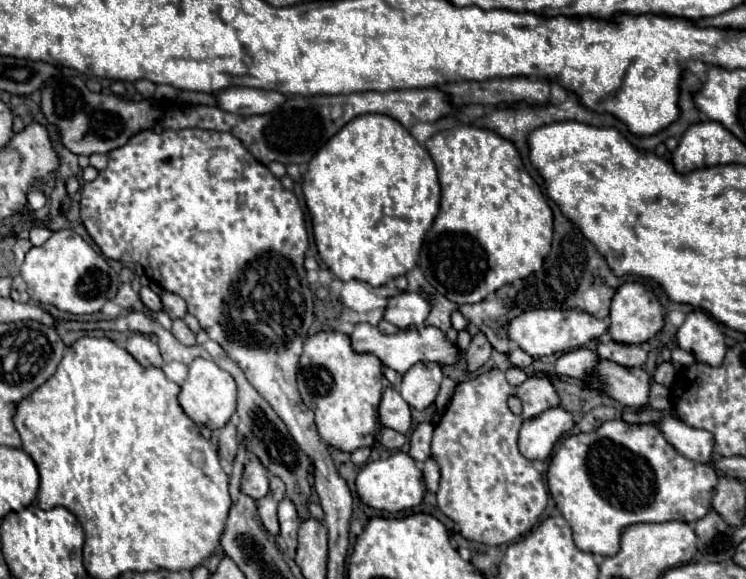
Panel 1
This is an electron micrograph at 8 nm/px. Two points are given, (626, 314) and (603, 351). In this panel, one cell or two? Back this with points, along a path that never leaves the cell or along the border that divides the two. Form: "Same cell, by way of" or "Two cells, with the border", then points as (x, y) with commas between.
Two cells, with the border (608, 337), (615, 339), (620, 343), (640, 344), (650, 342)

